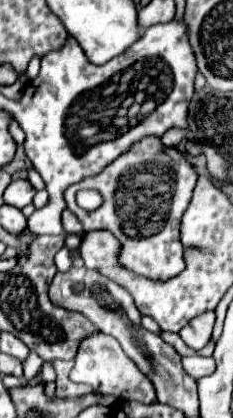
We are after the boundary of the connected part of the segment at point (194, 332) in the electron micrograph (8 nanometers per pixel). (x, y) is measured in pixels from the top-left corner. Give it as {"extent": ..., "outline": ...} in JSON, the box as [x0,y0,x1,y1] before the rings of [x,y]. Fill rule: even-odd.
{"extent":[179,311,215,351],"outline":[[[209,311],[209,313],[203,313],[199,317],[195,317],[191,323],[187,323],[179,335],[181,339],[195,351],[203,349],[209,339],[211,339],[211,331],[213,331],[213,323],[215,323],[215,313]]]}

